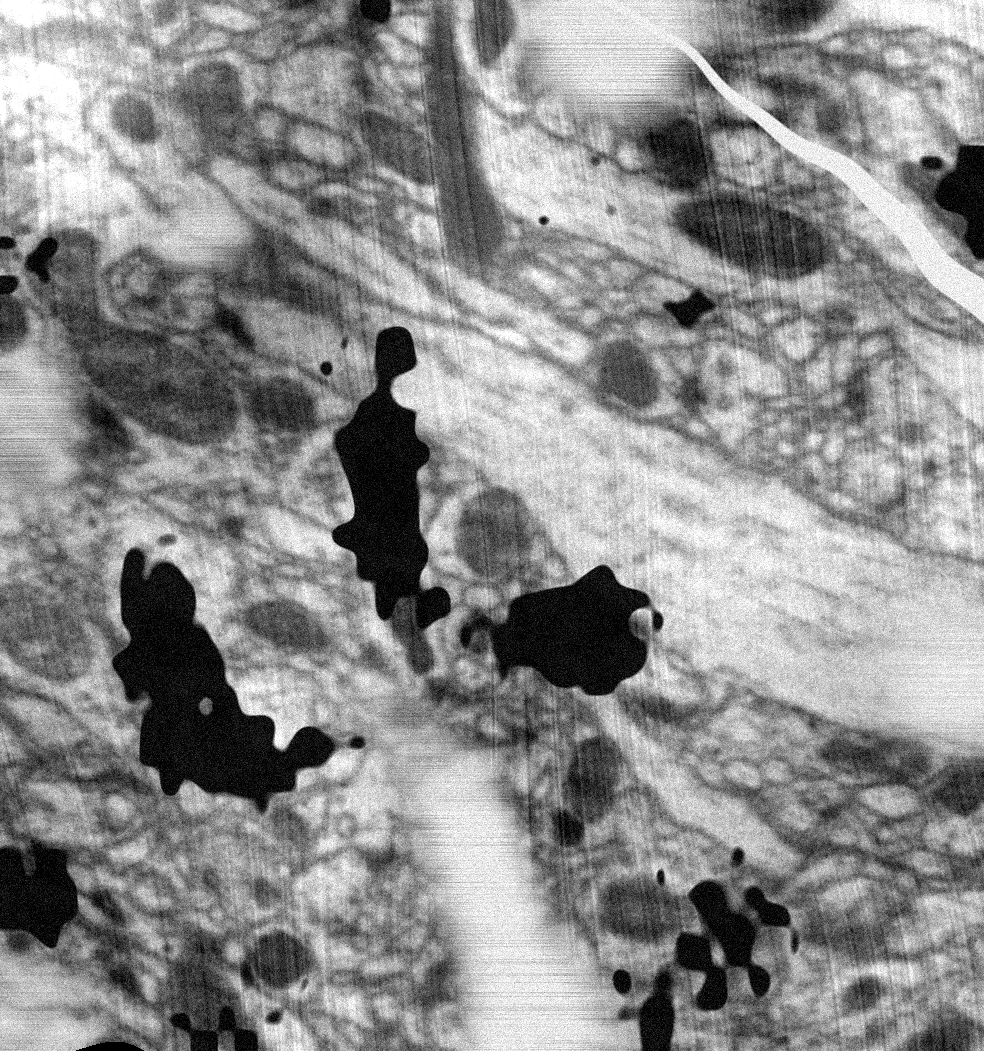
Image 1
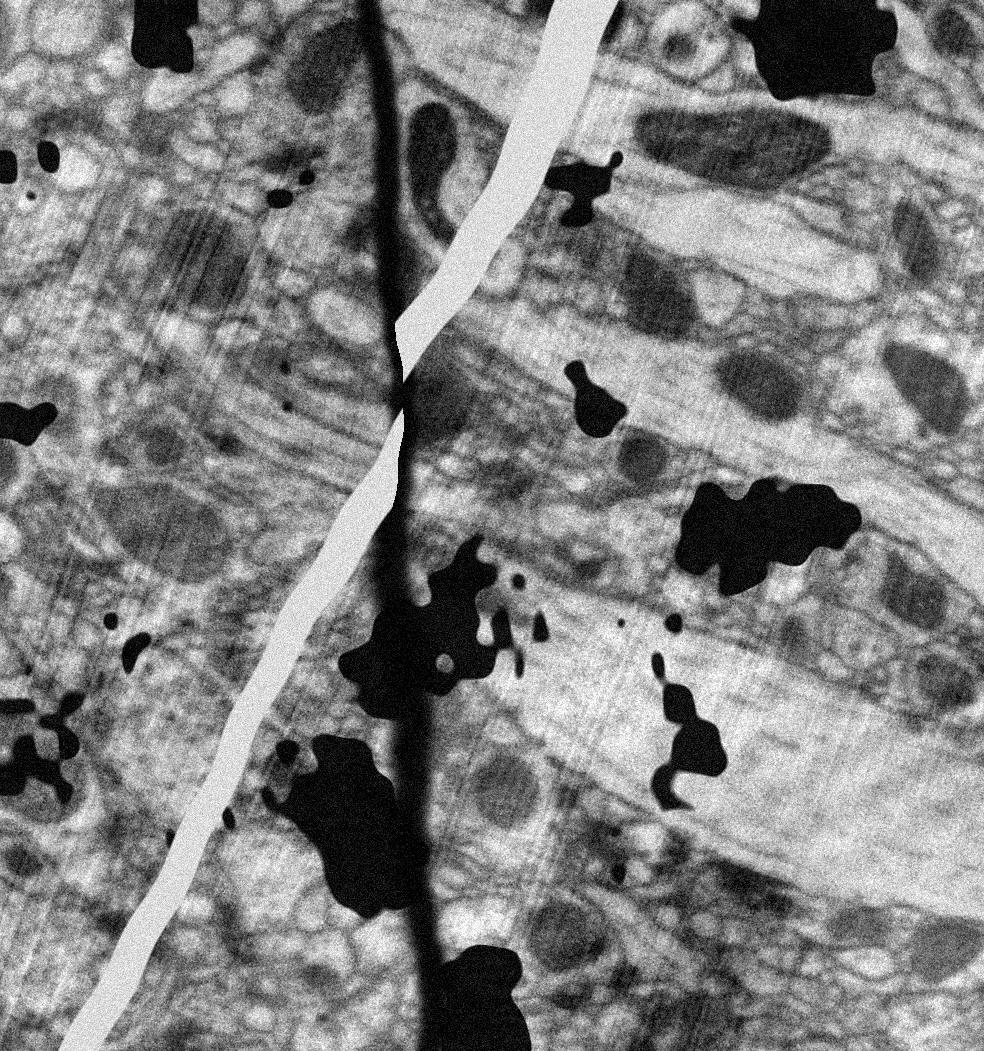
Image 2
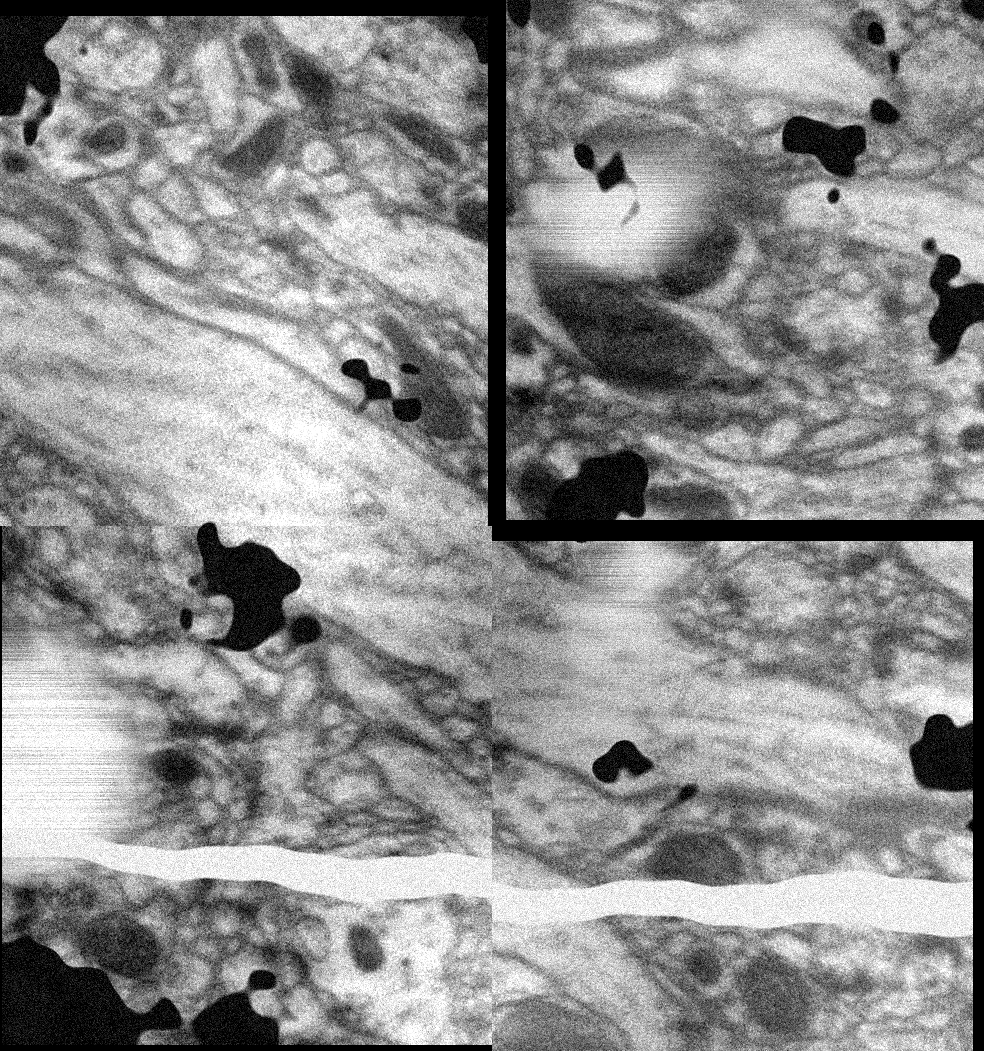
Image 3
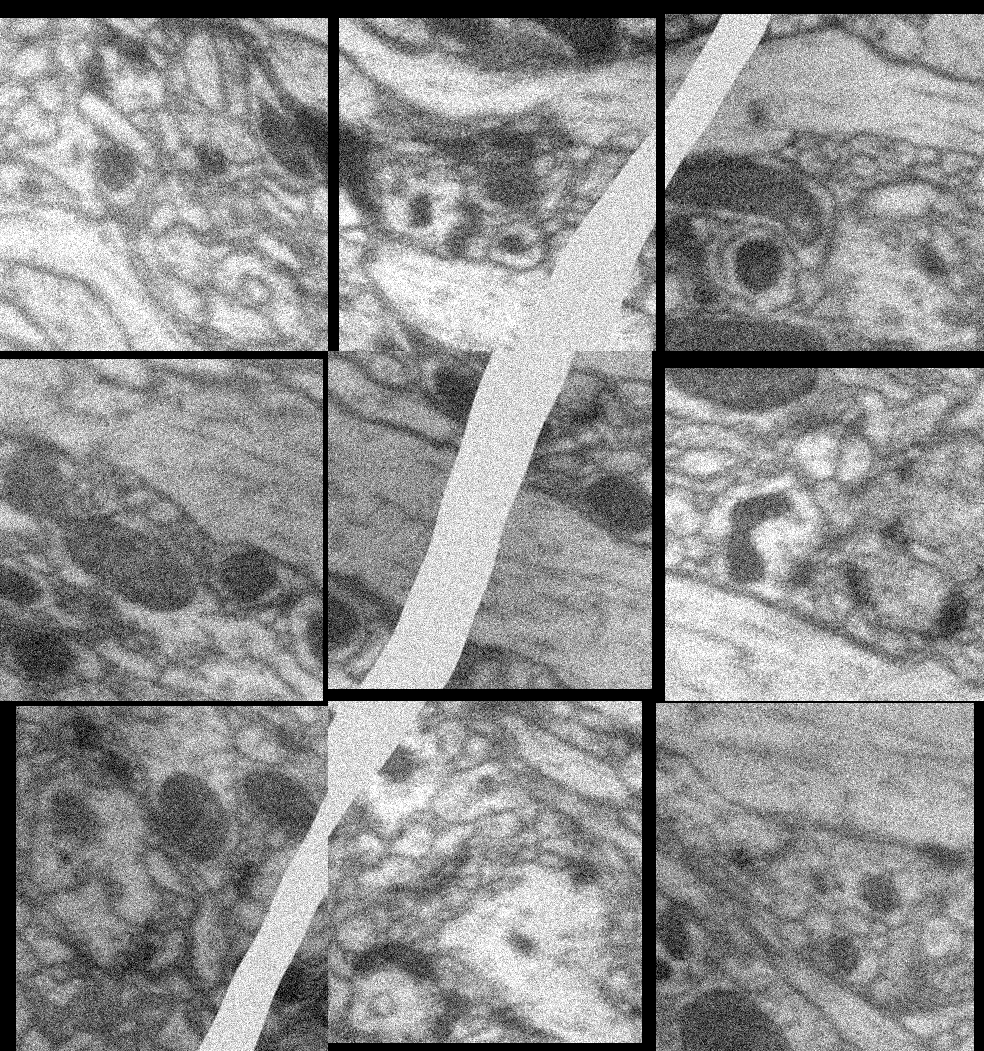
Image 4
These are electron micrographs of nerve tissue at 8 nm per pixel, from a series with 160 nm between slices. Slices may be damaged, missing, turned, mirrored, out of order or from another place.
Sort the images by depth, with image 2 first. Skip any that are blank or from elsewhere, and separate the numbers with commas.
2, 1, 4, 3

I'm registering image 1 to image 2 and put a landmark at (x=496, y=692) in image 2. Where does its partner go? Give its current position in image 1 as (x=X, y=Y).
(x=553, y=527)

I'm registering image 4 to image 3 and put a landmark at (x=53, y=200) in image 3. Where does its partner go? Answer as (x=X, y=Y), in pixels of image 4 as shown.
(x=85, y=241)

